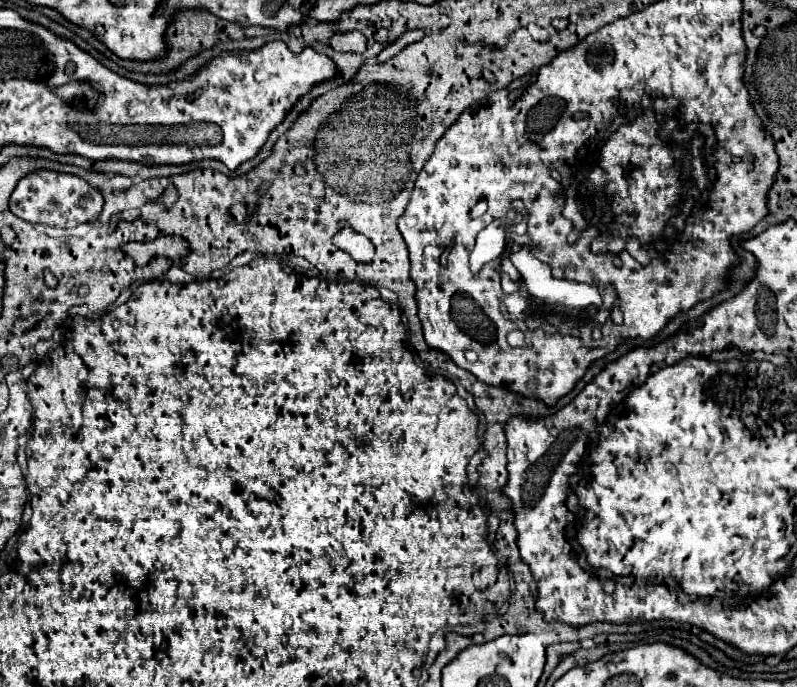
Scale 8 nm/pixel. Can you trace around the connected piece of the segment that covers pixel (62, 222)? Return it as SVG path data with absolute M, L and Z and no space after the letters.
M36 171L26 175L14 189L10 197L10 211L24 221L34 221L50 227L76 227L92 221L100 207L102 195L94 187L90 187L84 179L70 173L54 173L54 171Z

